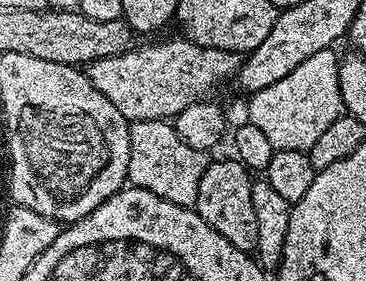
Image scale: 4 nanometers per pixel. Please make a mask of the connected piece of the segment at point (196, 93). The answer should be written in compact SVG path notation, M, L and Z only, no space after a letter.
M177 36L150 46L139 45L124 54L101 58L91 63L86 75L94 87L131 122L170 120L186 106L209 99L222 82L241 66L241 55L218 48L204 48Z

